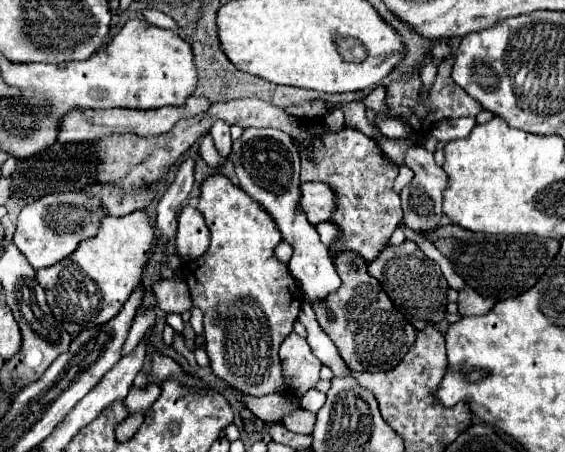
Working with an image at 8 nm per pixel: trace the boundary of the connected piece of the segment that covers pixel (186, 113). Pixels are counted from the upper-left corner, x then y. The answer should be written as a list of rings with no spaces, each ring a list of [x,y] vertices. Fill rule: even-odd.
[[[190,97],[184,107],[162,107],[162,109],[152,109],[152,111],[136,111],[136,109],[72,109],[64,115],[64,121],[60,121],[60,131],[58,131],[58,141],[62,143],[72,143],[72,141],[92,141],[100,139],[104,135],[112,133],[134,133],[140,137],[150,137],[150,135],[162,135],[168,133],[178,119],[188,119],[196,117],[200,113],[206,113],[210,109],[210,101],[206,97]]]

